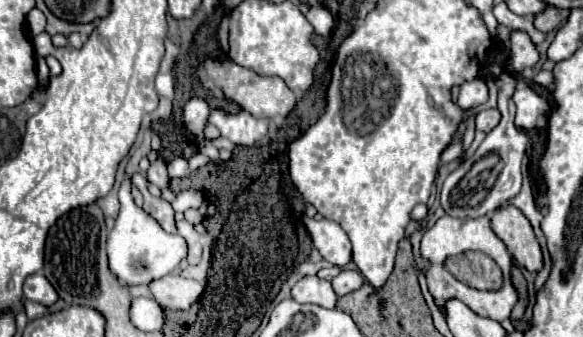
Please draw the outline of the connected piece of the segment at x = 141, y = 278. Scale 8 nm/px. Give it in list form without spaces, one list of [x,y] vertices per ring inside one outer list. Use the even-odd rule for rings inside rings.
[[[129,177],[124,179],[120,187],[120,215],[116,217],[114,229],[108,235],[106,251],[110,259],[112,273],[124,283],[124,285],[148,285],[154,277],[164,277],[170,271],[174,271],[180,261],[186,257],[186,241],[176,233],[166,233],[148,213],[144,213],[140,207],[134,205],[131,195],[132,183]],[[138,261],[146,261],[150,269],[146,273],[138,273]]]

